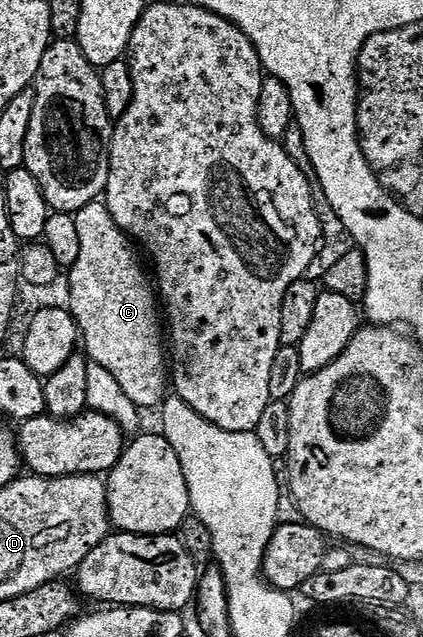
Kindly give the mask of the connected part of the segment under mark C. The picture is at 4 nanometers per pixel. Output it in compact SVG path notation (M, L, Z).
M106 202L85 205L74 212L74 217L79 252L77 261L69 269L69 310L79 326L82 346L87 346L85 354L90 362L113 373L117 385L121 385L125 397L129 397L135 407L158 408L169 395L169 355L165 350L161 307L152 280L149 275L147 280L135 256L132 240L119 228L117 221L113 221Z

